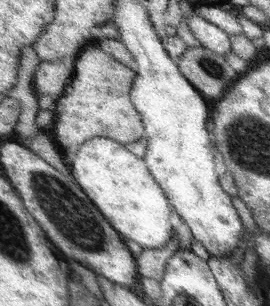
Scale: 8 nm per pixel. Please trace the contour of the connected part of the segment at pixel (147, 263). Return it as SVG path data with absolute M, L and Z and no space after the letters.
M175 232L172 240L162 248L142 248L142 251L135 256L139 277L152 278L156 281L163 279L165 265L169 263L175 252L179 251L179 247L181 247L181 241Z

